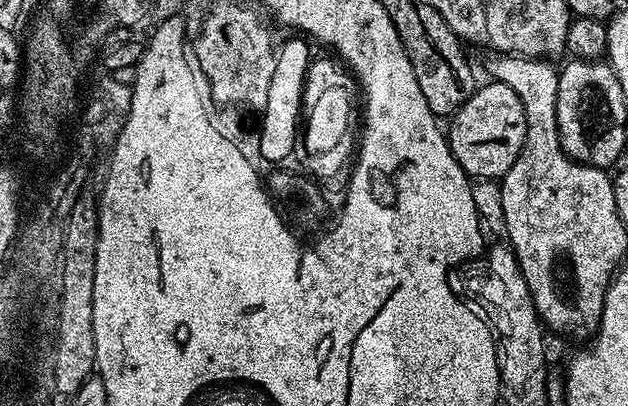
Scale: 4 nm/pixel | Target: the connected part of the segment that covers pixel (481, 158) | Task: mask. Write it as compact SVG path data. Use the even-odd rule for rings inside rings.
M488 81L488 86L480 85L461 104L461 108L450 115L449 141L451 155L461 164L461 168L472 179L489 178L501 180L513 168L513 160L525 144L527 121L521 96L504 82Z

